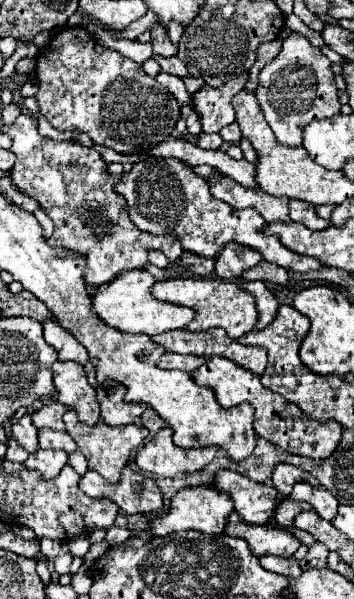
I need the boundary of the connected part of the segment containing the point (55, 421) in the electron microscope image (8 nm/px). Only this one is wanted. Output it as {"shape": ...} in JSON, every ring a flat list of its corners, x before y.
{"shape":[[50,401,48,405,42,405,40,409,36,409,36,413,32,415,32,425,36,429,42,429,42,427,48,427,48,429,56,429,56,431,64,431,64,421,62,421,62,415,70,411,68,405,62,405,58,401]]}

